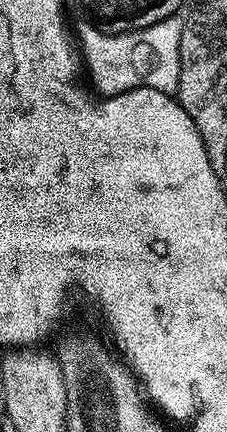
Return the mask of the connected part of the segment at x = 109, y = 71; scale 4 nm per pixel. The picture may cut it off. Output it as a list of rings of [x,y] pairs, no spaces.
[[[172,16],[149,28],[141,28],[128,34],[103,34],[94,24],[81,27],[81,58],[85,63],[86,73],[87,70],[91,73],[91,80],[100,90],[100,95],[124,94],[142,86],[174,95],[179,88],[179,49],[183,24],[182,17]]]

